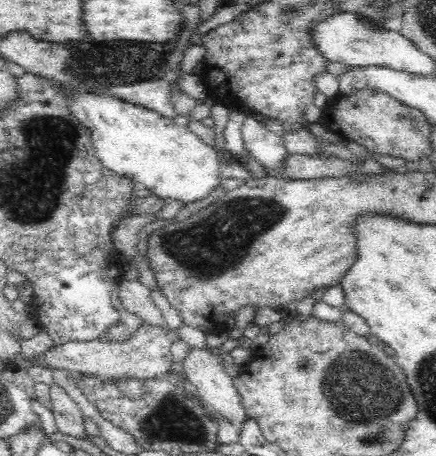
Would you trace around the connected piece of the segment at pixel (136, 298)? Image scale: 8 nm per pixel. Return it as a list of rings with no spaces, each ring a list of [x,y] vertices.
[[[122,278],[114,290],[118,290],[124,308],[144,320],[146,325],[168,328],[165,319],[162,320],[161,310],[151,298],[151,290],[140,281],[132,282]]]

